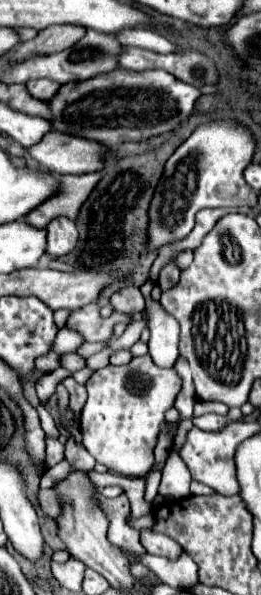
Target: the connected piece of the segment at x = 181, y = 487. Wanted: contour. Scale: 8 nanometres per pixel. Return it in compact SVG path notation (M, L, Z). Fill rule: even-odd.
M185 420L179 424L173 450L169 452L167 464L163 468L163 478L161 478L161 486L159 486L159 496L163 496L163 498L165 496L173 496L173 498L187 498L189 496L191 476L189 476L185 462L179 456L181 440L187 434L187 430L191 430L191 420Z

